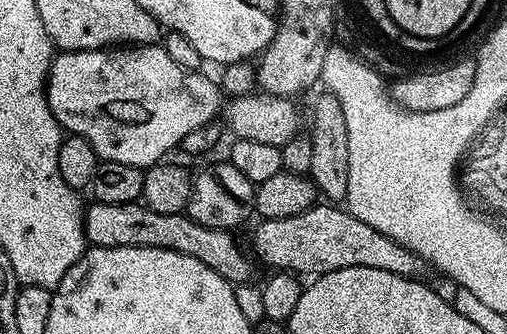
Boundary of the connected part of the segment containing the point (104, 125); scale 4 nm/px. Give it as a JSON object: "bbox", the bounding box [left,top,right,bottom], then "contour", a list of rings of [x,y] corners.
{"bbox":[46,45,222,169],"contour":[[[120,45],[115,49],[105,49],[103,51],[60,51],[55,56],[48,70],[46,80],[46,94],[48,104],[50,105],[50,113],[54,113],[54,117],[60,122],[61,128],[69,135],[77,135],[86,141],[90,141],[90,145],[94,149],[94,153],[106,163],[121,163],[122,165],[134,165],[141,169],[153,167],[155,163],[161,162],[165,158],[167,151],[172,151],[181,146],[184,138],[188,133],[198,129],[200,126],[213,122],[217,118],[220,111],[220,97],[222,91],[219,86],[204,76],[200,71],[184,71],[182,65],[178,65],[172,58],[170,53],[166,53],[163,46],[160,45]]]}

